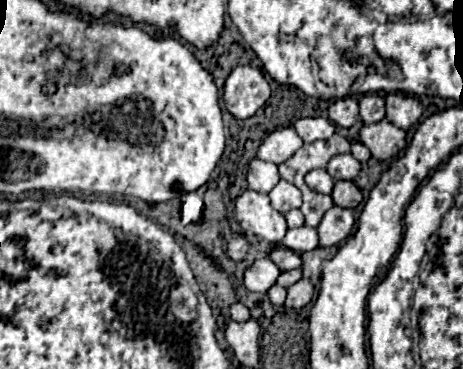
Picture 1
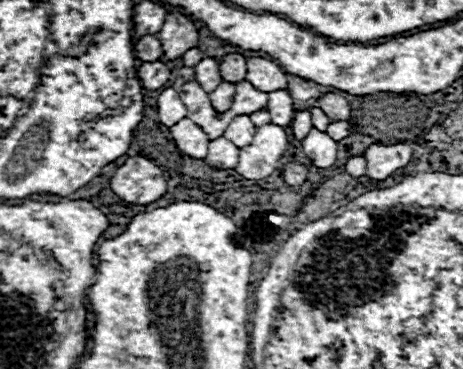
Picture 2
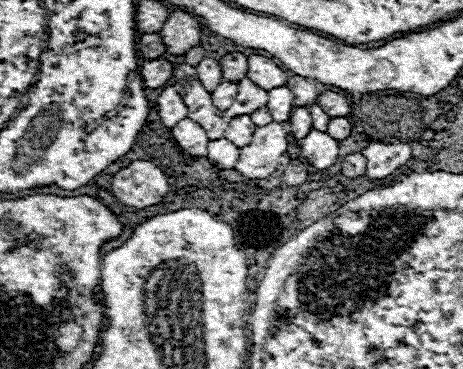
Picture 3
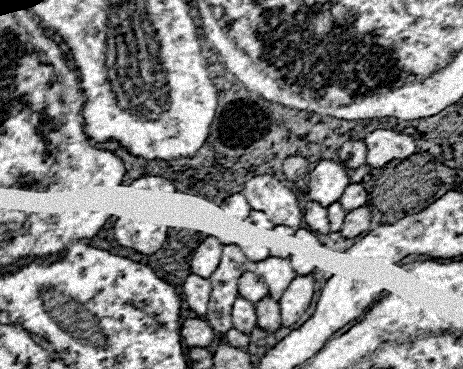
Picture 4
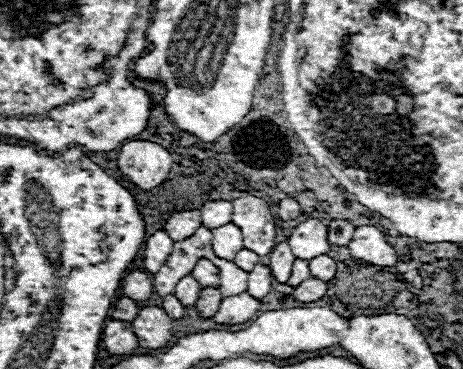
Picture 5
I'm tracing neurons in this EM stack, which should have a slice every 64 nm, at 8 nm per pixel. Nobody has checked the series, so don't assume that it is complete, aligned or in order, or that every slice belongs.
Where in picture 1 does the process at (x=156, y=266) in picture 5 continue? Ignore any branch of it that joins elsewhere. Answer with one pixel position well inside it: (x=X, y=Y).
(x=318, y=128)

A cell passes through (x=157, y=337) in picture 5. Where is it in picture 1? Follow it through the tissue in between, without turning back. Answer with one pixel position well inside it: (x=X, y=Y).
(x=385, y=140)

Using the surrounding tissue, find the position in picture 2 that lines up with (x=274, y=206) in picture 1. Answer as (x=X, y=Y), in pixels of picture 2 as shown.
(x=250, y=140)

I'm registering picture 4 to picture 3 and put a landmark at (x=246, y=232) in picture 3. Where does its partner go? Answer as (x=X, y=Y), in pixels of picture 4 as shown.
(x=231, y=125)

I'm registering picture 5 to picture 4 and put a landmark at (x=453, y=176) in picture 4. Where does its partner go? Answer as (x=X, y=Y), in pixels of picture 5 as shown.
(x=414, y=305)

